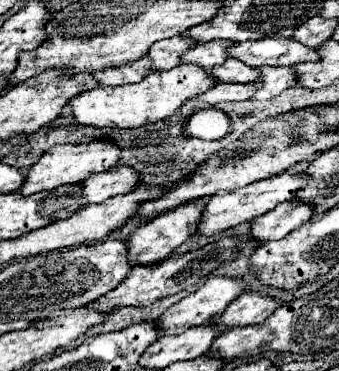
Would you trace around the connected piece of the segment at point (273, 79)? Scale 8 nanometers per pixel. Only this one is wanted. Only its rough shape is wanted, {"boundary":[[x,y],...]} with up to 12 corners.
{"boundary":[[259,68],[257,100],[271,100],[297,84],[293,68]]}

